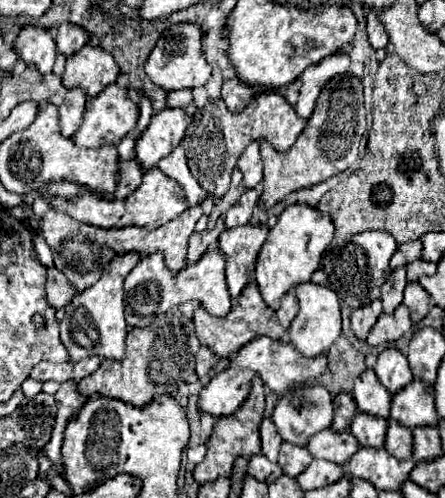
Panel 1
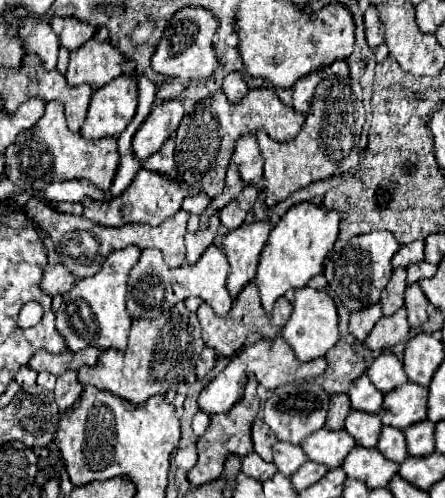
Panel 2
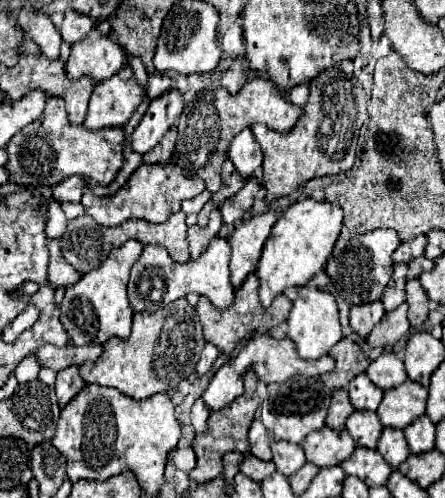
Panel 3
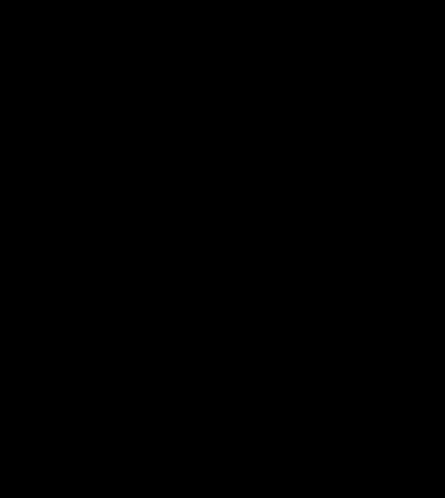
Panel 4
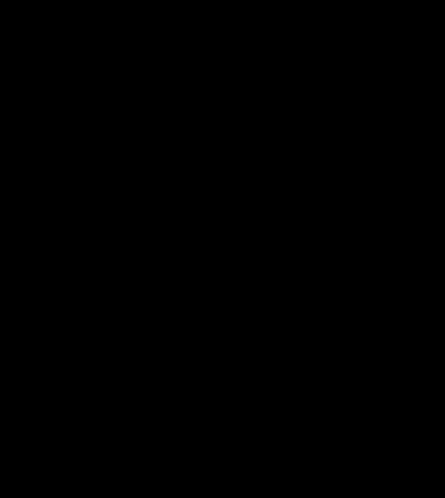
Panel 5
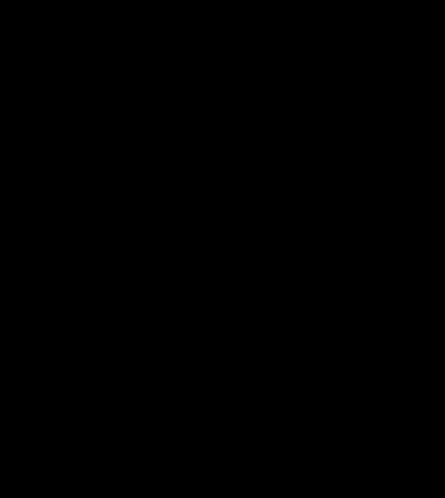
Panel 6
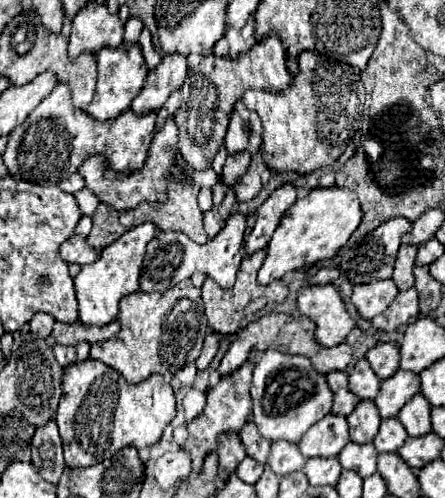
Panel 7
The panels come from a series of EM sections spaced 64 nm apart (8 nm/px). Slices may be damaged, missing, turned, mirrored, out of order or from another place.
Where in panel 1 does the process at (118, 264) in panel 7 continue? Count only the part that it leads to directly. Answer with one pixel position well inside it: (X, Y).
(93, 323)

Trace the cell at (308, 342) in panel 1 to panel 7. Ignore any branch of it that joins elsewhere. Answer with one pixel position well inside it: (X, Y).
(321, 303)

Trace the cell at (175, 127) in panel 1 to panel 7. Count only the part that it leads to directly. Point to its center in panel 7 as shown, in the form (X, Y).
(171, 72)

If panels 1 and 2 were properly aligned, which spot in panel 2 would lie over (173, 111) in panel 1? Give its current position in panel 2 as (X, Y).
(172, 108)

